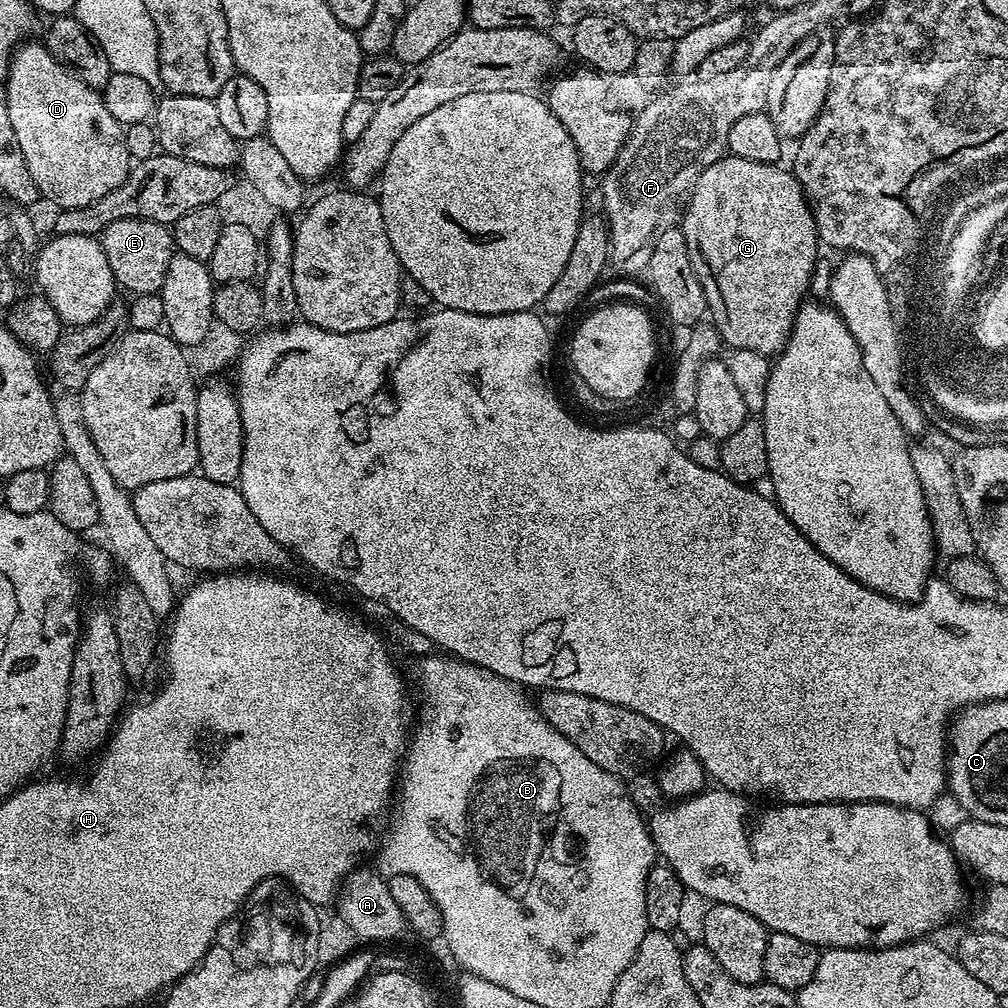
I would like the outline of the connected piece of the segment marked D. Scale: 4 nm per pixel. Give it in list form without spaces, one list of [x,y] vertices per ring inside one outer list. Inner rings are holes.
[[[43,42],[32,43],[21,43],[16,51],[13,52],[12,62],[8,65],[6,83],[3,85],[6,90],[6,106],[10,106],[10,122],[14,126],[14,134],[18,138],[18,146],[22,146],[22,158],[26,158],[26,166],[30,166],[30,174],[34,177],[34,182],[38,186],[43,199],[54,201],[62,210],[65,208],[77,208],[78,206],[90,206],[90,202],[98,202],[98,198],[102,198],[102,194],[110,194],[110,190],[122,186],[122,182],[128,176],[130,157],[124,141],[124,128],[116,121],[114,114],[110,114],[110,110],[106,110],[103,95],[97,89],[86,86],[86,82],[82,82],[82,78],[78,78],[70,69],[55,60],[48,53],[48,48]]]

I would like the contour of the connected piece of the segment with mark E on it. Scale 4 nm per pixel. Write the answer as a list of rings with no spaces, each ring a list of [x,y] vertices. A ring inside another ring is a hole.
[[[119,219],[100,235],[103,253],[110,263],[117,285],[133,295],[159,293],[170,258],[175,251],[171,229],[148,219]]]

